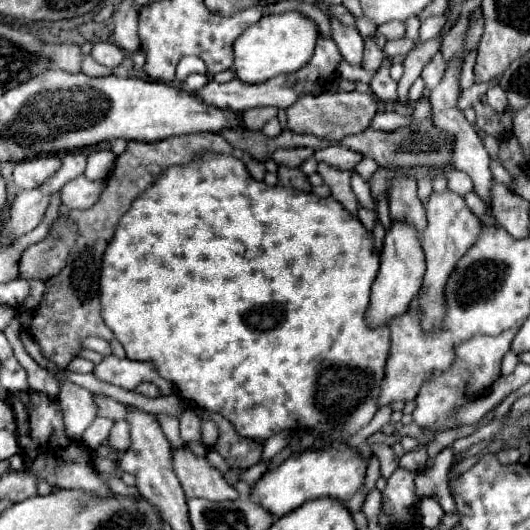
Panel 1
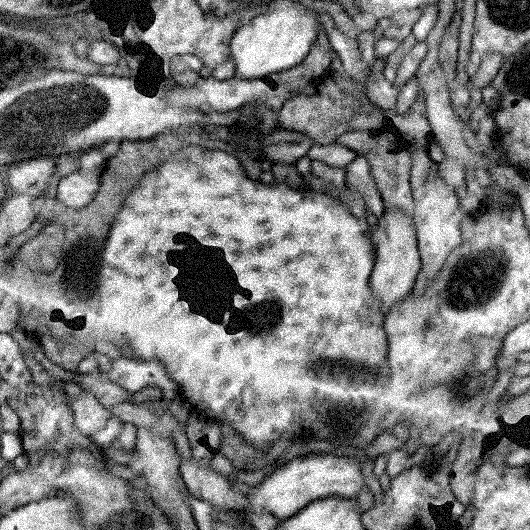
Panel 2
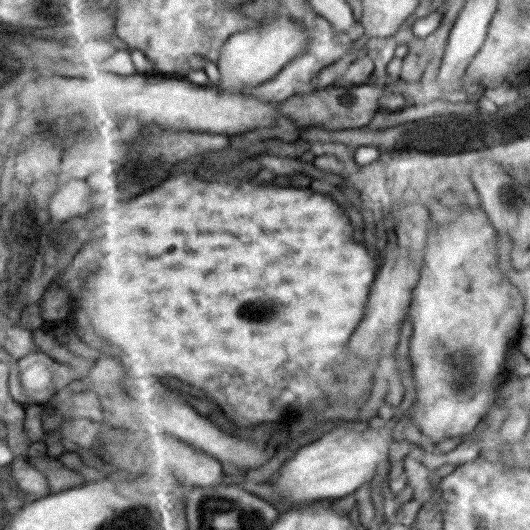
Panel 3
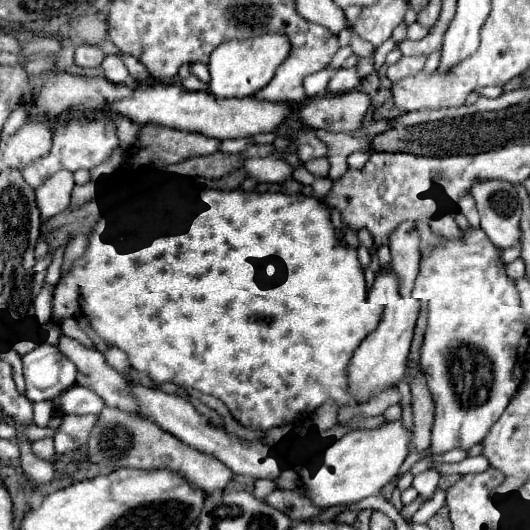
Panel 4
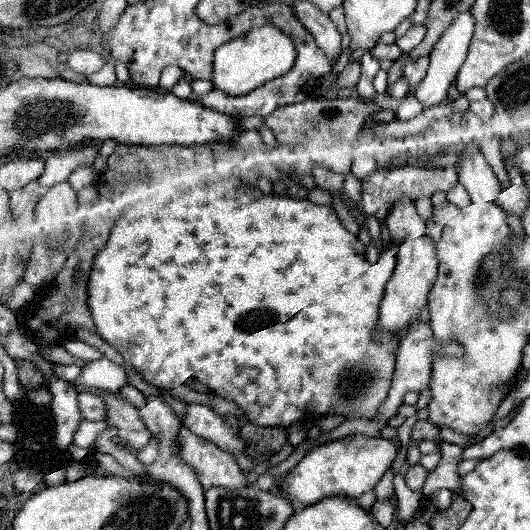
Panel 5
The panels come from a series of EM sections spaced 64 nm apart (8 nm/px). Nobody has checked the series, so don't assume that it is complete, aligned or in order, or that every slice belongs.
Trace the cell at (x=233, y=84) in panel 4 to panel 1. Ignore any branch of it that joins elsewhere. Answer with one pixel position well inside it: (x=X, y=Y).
(x=280, y=45)

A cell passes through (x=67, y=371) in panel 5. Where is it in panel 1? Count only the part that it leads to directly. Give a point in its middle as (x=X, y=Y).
(x=78, y=366)

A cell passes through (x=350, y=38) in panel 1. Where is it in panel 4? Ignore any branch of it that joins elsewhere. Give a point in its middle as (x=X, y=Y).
(x=313, y=4)

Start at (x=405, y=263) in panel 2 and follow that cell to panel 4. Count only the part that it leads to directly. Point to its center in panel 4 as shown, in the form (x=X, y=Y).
(x=379, y=364)

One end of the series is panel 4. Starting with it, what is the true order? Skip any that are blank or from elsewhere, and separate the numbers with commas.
4, 3, 5, 1, 2

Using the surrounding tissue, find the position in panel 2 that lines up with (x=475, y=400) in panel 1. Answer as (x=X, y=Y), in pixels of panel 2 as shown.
(x=469, y=400)

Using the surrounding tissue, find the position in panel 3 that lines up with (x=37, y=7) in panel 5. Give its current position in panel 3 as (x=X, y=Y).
(x=56, y=6)

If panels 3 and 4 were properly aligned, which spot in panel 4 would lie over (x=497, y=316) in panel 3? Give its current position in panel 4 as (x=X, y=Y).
(x=507, y=323)

